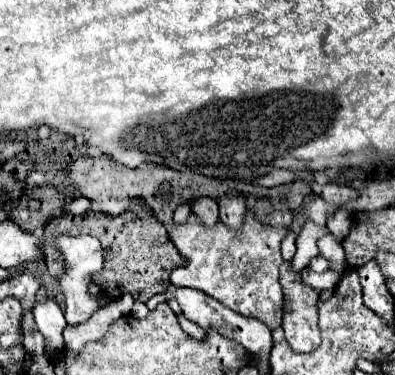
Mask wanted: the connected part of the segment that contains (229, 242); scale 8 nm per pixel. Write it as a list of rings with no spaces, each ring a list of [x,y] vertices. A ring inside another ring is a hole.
[[[194,212],[184,224],[168,226],[170,240],[188,260],[186,266],[176,268],[170,274],[174,286],[196,288],[230,310],[252,316],[264,322],[270,330],[282,324],[282,304],[284,292],[280,286],[280,264],[284,262],[280,254],[280,244],[288,234],[286,226],[272,226],[258,222],[250,212],[244,216],[240,230],[228,230],[220,220],[214,226],[206,226]]]

